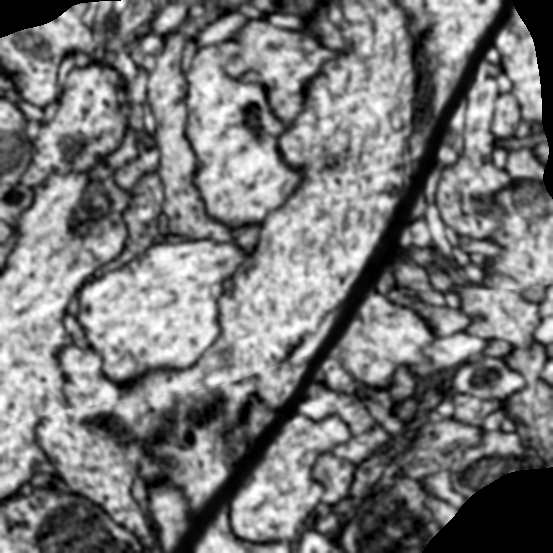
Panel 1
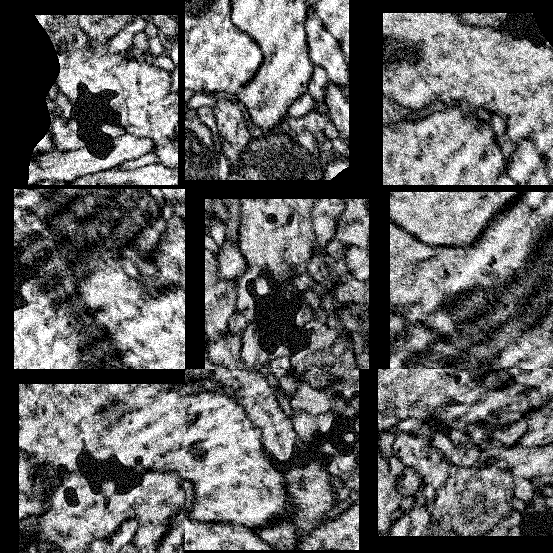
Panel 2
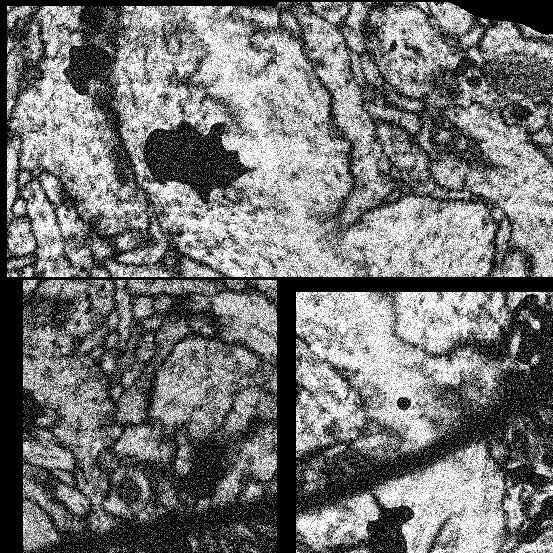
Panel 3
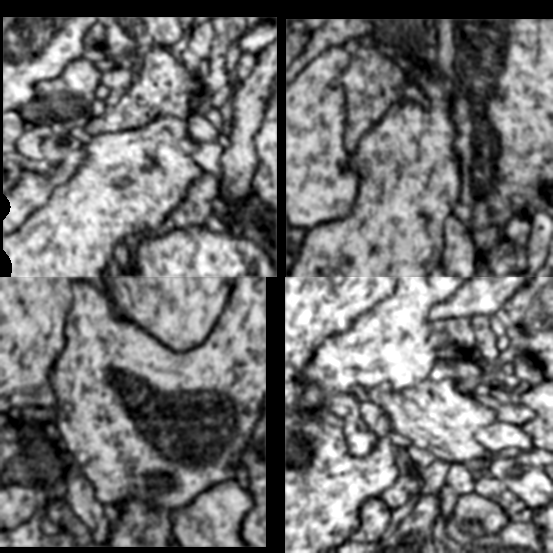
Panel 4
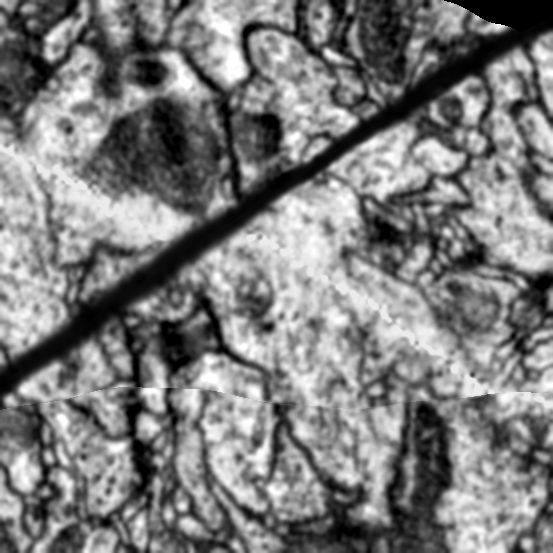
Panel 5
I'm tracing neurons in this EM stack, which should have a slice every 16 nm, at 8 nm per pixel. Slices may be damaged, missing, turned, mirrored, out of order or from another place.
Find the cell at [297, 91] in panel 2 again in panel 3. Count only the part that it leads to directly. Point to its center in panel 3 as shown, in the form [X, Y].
[418, 498]

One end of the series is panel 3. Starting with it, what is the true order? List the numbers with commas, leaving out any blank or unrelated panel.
3, 1, 2, 5, 4

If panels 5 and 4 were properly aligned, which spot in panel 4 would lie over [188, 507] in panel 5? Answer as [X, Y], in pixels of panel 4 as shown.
[254, 58]

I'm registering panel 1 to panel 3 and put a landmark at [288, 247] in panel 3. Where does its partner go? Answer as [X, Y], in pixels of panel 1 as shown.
[303, 229]

